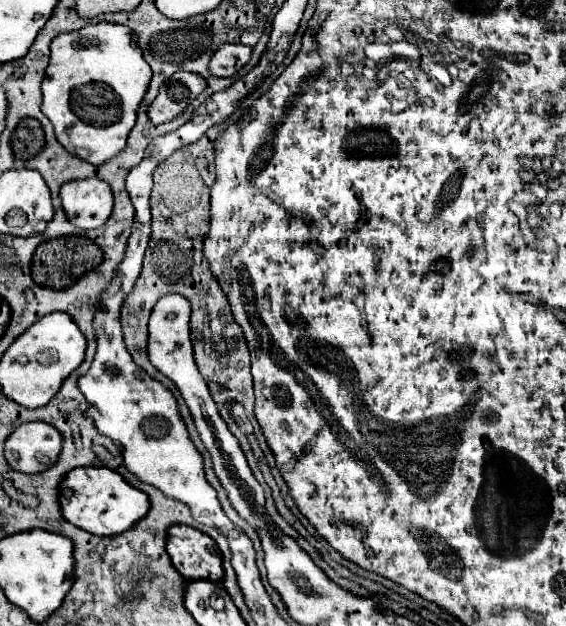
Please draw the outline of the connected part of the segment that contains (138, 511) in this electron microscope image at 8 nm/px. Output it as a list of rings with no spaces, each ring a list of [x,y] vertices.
[[[105,466],[71,470],[59,490],[61,512],[67,522],[95,536],[117,536],[131,530],[149,512],[149,496],[125,482],[121,474]]]

